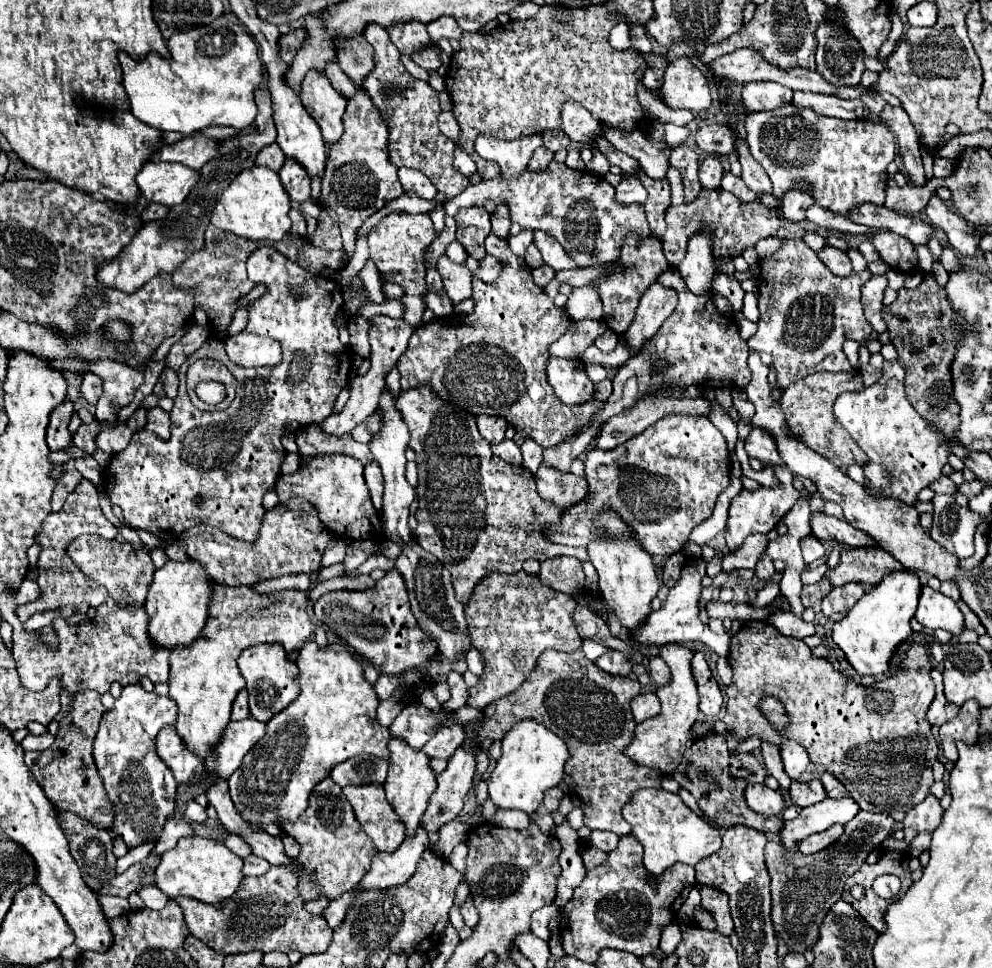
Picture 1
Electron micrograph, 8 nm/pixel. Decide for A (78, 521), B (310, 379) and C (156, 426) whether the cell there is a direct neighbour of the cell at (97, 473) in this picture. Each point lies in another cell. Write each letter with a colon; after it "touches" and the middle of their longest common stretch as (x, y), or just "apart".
A: touches (91, 481)
B: touches (103, 476)
C: apart

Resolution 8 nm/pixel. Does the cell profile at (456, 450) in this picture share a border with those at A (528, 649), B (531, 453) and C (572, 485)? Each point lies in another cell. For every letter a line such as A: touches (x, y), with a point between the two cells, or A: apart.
A: touches (486, 575)
B: touches (527, 469)
C: touches (541, 497)

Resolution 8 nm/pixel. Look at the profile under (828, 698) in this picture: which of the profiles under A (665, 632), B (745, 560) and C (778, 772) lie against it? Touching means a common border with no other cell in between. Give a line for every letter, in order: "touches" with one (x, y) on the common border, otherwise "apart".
A: touches (729, 645)
B: apart
C: touches (771, 743)

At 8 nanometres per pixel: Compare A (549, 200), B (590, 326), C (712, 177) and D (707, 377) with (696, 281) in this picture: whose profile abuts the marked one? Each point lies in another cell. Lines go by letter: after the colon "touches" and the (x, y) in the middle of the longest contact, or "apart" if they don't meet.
A: apart
B: apart
C: apart
D: touches (686, 285)

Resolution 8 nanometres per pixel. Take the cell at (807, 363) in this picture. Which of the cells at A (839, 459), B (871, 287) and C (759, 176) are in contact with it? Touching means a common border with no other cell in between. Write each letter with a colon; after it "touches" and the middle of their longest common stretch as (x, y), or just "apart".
A: touches (817, 372)
B: touches (863, 308)
C: apart

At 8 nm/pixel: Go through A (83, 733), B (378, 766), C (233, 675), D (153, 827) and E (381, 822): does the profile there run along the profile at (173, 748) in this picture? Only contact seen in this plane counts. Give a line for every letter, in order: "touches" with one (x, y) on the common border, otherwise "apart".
A: apart
B: apart
C: touches (186, 747)
D: touches (161, 758)
E: apart

